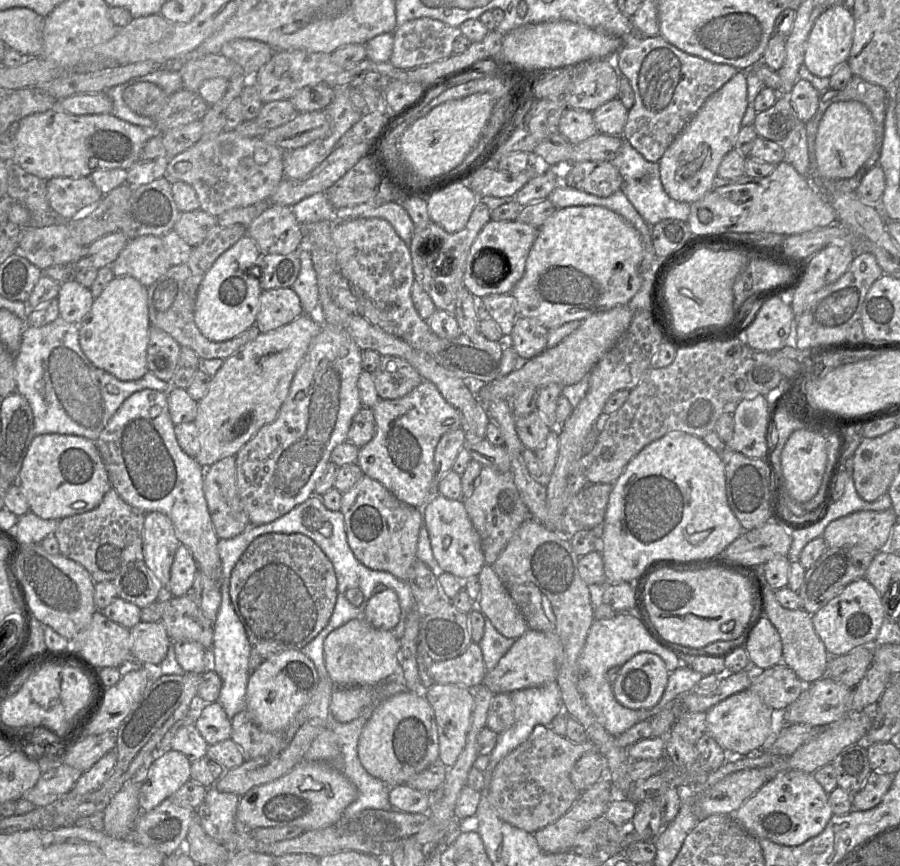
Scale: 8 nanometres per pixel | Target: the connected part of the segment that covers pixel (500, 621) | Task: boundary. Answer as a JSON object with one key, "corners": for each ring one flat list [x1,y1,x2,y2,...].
{"corners":[[484,564,478,577,480,583,480,596,479,599,475,601,476,608,491,621,495,629,501,635,506,638,520,638,529,629,527,621,493,567]]}

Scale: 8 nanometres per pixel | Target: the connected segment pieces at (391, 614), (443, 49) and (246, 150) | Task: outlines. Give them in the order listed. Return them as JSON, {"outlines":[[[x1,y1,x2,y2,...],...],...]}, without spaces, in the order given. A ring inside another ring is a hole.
{"outlines":[[[387,588,370,598,362,617,377,629,393,631,399,622,400,614,398,595]],[[423,17,409,20,393,32,390,62,398,69,409,70,447,59,453,55,453,43,461,34,459,27,451,27,436,19]],[[223,130,214,137,202,137,188,149,170,158,165,177,171,183,183,181,191,185,197,194,200,209,216,217,233,208,268,202,271,194,284,179,283,156,284,150,264,142,260,137,243,137,234,130],[179,162,188,162,190,169,187,172,178,171]]]}

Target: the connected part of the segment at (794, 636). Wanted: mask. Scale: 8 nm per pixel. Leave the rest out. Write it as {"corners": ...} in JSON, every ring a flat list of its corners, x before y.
{"corners":[[757,566,759,576,764,586,766,599,767,618,777,629,782,642,782,662,792,669,804,684,810,684,826,675,826,669,830,660,824,643,815,631,812,623,812,615,803,609,789,610,782,607,775,598,775,590,767,583,763,566]]}

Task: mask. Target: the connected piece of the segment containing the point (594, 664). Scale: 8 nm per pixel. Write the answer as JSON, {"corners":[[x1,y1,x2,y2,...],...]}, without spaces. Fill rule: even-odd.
{"corners":[[618,612,617,616,610,620,594,620,578,659,578,689,597,721,615,737,661,711,656,709,656,705,642,710,632,710,622,706,616,700,612,684,607,679,610,668,623,666,633,656,641,652,658,655,665,662,669,673,682,666,679,657,669,652,652,637,641,623,638,614,635,617,632,613,627,612]]}

